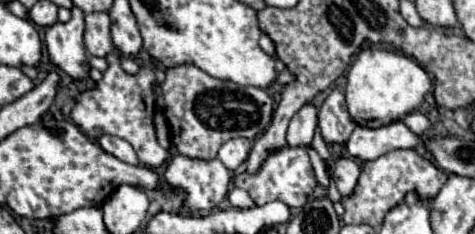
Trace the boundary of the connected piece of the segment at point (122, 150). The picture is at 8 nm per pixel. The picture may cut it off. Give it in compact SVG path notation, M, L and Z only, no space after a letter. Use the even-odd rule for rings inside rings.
M102 136L102 138L98 140L98 144L102 146L104 152L116 156L118 160L122 160L122 162L126 162L126 164L132 164L132 166L138 166L138 164L140 164L138 158L136 158L134 148L132 148L126 140L122 140L122 138L116 138L116 136Z

